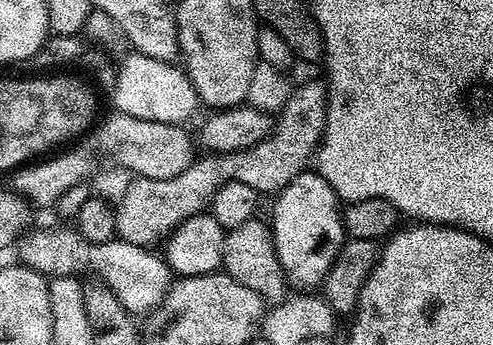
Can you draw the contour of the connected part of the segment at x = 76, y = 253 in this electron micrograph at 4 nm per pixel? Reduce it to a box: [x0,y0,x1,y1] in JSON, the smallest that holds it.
[20,227,172,315]

